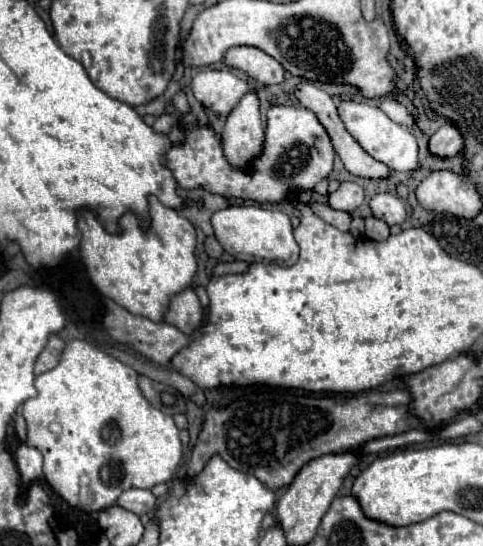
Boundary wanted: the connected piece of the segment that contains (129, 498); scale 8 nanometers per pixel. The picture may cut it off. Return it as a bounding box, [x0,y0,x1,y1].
[117,488,157,516]

